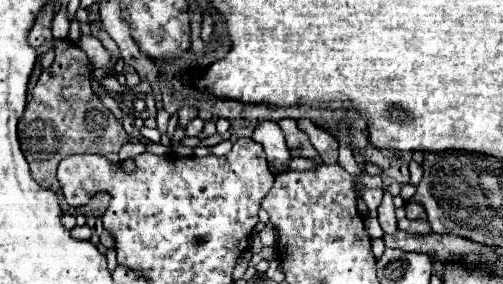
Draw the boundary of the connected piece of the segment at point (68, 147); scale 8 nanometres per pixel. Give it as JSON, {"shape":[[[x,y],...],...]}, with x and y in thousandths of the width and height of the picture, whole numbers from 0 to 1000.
{"shape":[[[107,141],[103,162],[111,190],[107,225],[76,275],[64,317],[64,345],[52,366],[48,408],[36,430],[40,521],[60,577],[64,627],[80,655],[91,655],[115,690],[127,754],[131,746],[147,761],[175,746],[203,754],[215,732],[215,718],[175,718],[171,732],[135,732],[127,718],[111,634],[111,570],[143,542],[175,542],[175,535],[191,535],[211,549],[219,570],[235,570],[235,528],[243,521],[243,507],[254,500],[254,472],[247,465],[243,437],[227,415],[227,401],[207,387],[199,345],[183,324],[179,275],[159,261],[155,246],[159,232],[183,232],[175,197],[143,141]]]}

